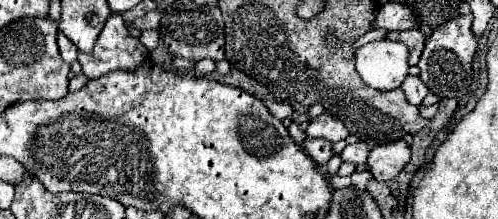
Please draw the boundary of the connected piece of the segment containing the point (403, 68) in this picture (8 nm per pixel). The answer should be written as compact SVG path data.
M375 40L355 52L361 80L375 90L395 90L407 76L409 52L403 42Z

